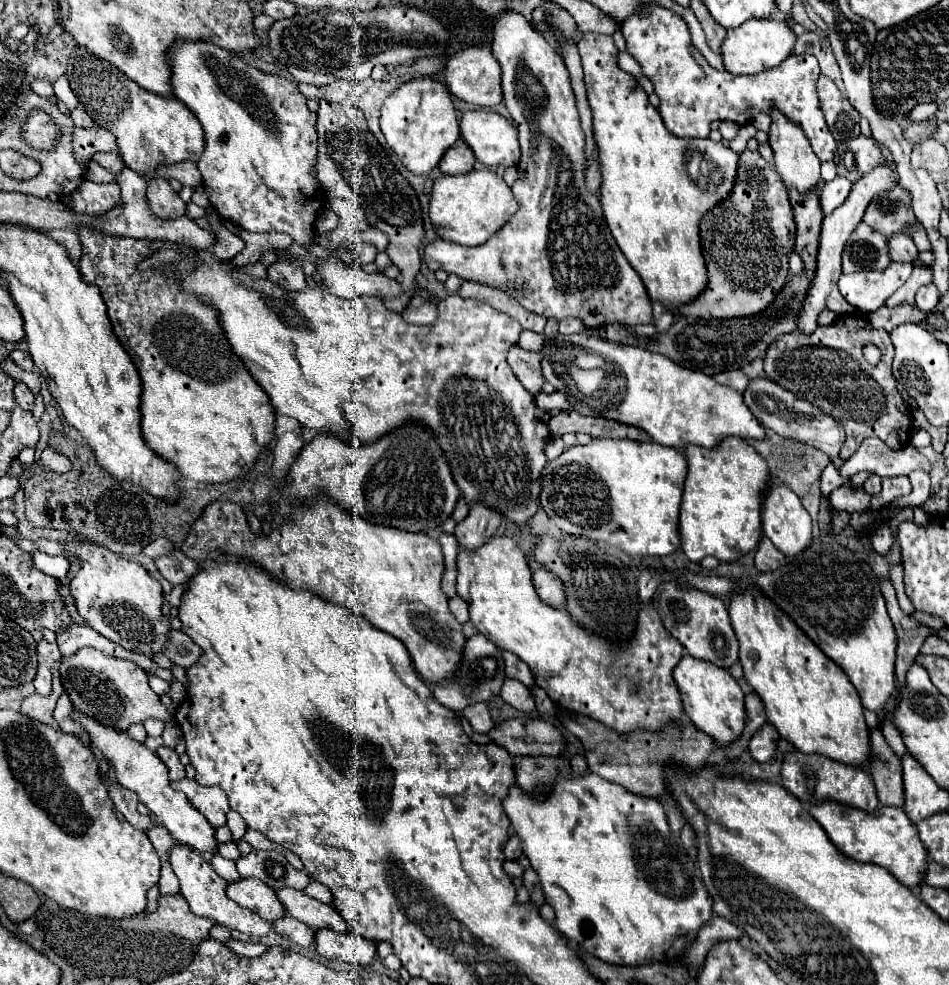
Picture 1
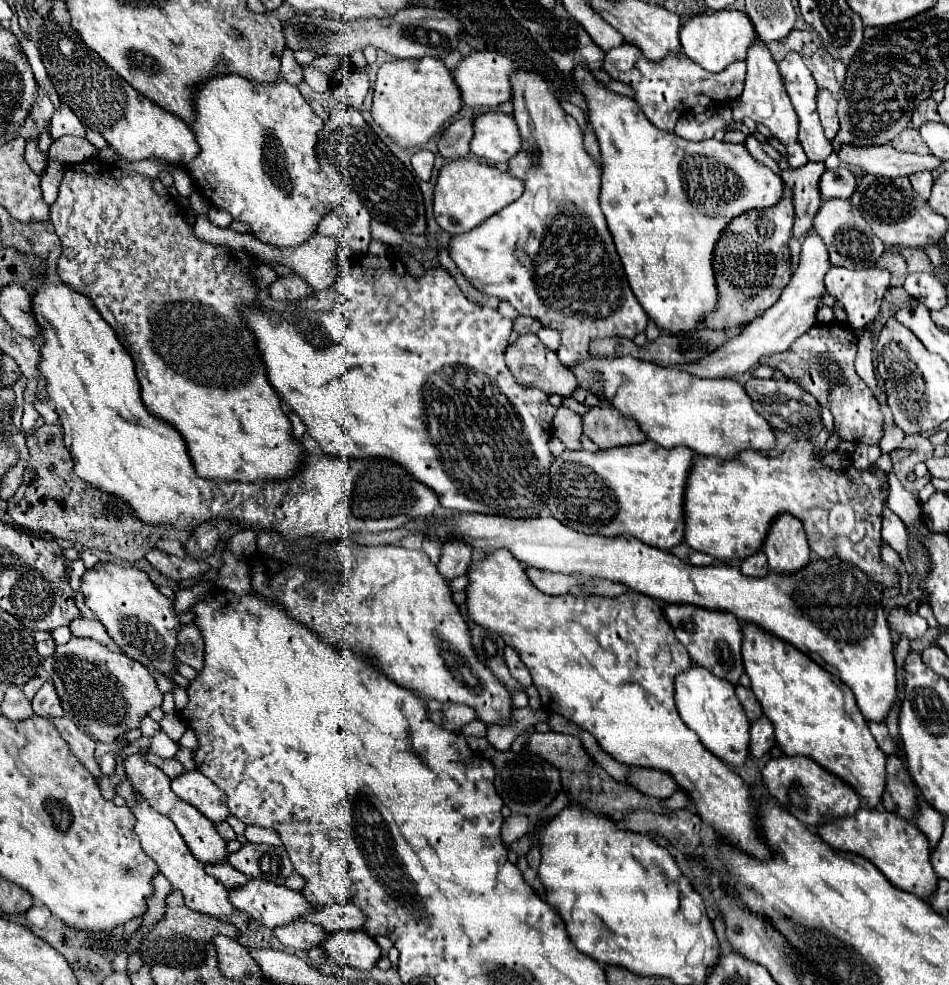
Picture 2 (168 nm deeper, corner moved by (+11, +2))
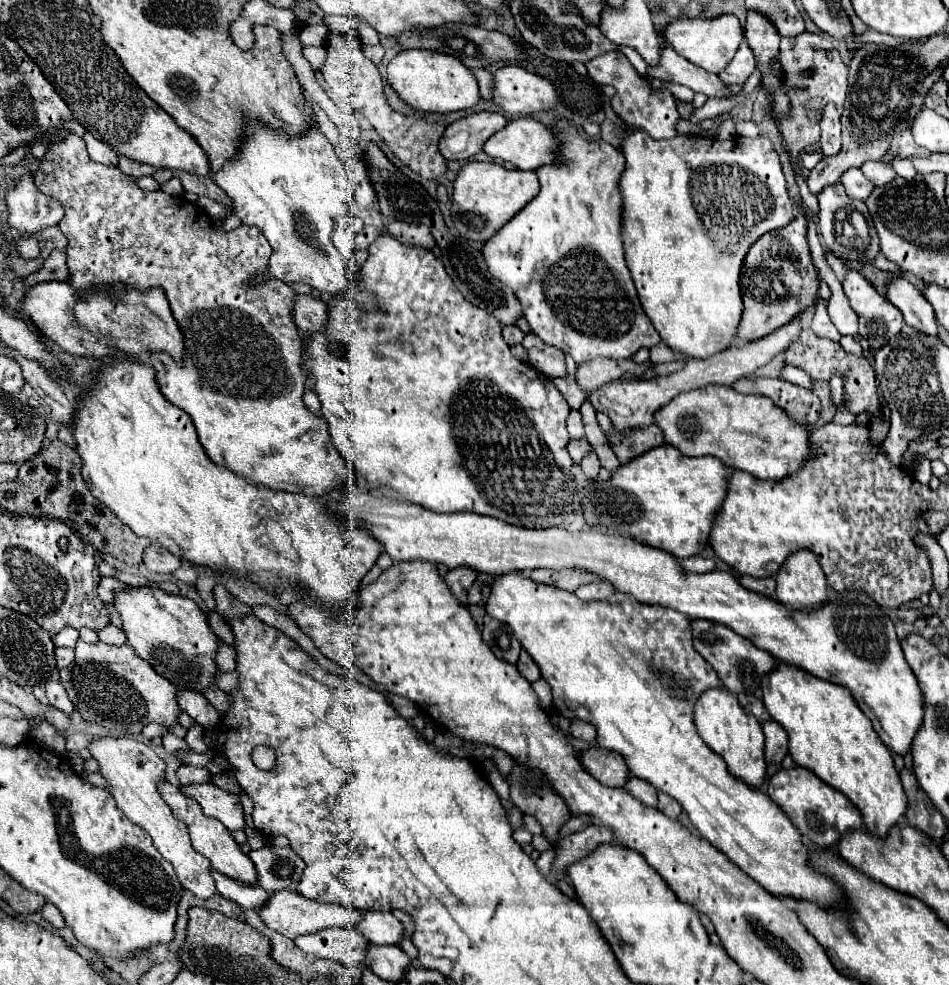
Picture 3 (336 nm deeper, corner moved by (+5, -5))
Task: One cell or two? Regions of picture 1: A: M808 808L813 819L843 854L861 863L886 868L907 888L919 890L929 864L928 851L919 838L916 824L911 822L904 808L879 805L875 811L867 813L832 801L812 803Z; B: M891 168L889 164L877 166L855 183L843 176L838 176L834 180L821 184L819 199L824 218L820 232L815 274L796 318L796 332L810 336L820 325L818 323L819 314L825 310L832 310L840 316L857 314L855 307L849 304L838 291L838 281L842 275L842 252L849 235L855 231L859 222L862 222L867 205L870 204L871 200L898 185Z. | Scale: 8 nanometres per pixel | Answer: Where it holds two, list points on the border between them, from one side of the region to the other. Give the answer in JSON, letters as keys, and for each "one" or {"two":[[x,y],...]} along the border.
{"A":"one","B":{"two":[[854,183],[844,202],[824,215]]}}

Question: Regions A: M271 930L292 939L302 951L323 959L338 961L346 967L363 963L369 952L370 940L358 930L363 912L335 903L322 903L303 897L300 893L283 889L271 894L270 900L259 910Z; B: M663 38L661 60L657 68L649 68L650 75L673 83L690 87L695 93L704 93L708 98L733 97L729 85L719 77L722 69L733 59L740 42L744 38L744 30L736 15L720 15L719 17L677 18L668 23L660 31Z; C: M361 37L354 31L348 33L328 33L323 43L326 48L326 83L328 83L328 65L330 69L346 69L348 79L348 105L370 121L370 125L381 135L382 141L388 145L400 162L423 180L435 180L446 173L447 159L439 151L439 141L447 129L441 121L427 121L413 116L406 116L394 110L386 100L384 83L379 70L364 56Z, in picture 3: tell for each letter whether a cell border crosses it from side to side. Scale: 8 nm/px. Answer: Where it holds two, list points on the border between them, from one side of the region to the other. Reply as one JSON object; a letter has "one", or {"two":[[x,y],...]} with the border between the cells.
{"A":{"two":[[356,926],[323,928],[314,932],[299,934],[292,939]]},"B":{"two":[[664,43],[698,67],[703,68],[707,72],[718,74]]},"C":"one"}

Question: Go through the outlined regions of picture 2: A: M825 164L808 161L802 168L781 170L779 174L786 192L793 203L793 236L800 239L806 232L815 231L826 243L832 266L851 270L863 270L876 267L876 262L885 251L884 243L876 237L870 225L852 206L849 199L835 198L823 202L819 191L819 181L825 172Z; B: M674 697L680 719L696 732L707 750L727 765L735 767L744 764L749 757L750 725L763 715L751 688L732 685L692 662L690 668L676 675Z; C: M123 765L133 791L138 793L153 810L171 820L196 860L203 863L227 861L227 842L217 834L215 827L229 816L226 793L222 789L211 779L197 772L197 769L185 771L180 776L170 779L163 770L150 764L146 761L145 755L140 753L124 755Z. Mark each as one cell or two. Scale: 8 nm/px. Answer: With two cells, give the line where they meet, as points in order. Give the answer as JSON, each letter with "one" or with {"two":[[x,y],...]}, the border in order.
{"A":{"two":[[823,202],[817,209],[813,219],[813,230]]},"B":{"two":[[735,685],[735,695],[750,723]]},"C":{"two":[[171,779],[171,791],[177,797],[193,805],[214,825]]}}

